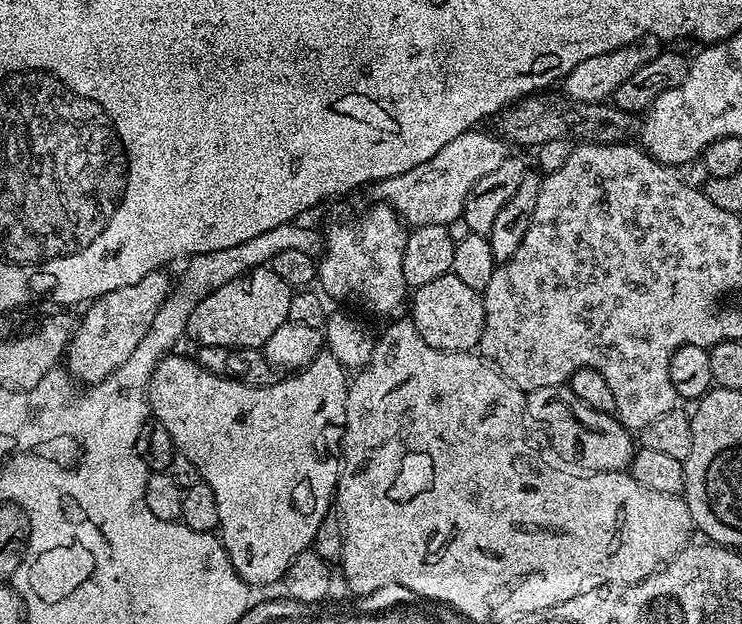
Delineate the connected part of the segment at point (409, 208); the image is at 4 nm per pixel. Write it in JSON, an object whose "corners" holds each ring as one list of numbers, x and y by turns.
{"corners":[[473,130,458,134,458,138,454,138,454,142,446,142,446,146,442,146,442,150,438,150,438,154,434,154,434,158,430,158,430,162,422,162,422,166,414,166,414,170,406,170,406,174,398,174,394,178,379,181,379,199,391,206,402,217,405,225,412,228,421,228,431,224,447,225,454,222,455,219,463,217,464,202,471,194,472,187,482,178,486,178,486,174,490,174,490,170,498,170,498,166,502,166,502,162,506,162,506,158,510,154,509,145,495,131,480,131]]}

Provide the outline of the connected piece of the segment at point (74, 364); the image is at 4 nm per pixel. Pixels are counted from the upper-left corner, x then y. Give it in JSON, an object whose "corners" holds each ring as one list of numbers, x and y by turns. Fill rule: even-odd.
{"corners":[[161,270,146,274,146,278,134,282,134,286,110,290,83,309,84,317,75,325,66,353,66,371,73,381,80,383,81,380,84,386,101,384,134,354,138,342,142,342,142,334,150,330,150,322,154,322,174,287,173,277,171,280,166,273]]}

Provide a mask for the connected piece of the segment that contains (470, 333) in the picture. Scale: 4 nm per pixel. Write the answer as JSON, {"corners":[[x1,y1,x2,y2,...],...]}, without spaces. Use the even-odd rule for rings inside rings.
{"corners":[[452,271,447,272,442,278,434,278,434,282,426,282,426,286,415,289,411,293,410,304,411,300,412,313,410,313,410,319,412,324,418,330,418,334,422,334,424,341,430,346,434,346,434,350,472,352,479,345,484,329,483,295,470,290,470,286,466,286,466,282,462,282,462,278,458,278]]}

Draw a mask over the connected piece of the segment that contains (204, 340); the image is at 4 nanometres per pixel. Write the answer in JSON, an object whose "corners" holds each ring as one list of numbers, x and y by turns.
{"corners":[[271,266,252,268,230,282,219,284,194,306,186,321,187,339,197,340,200,348,226,346,227,348,259,348,288,320,293,289,288,287]]}

